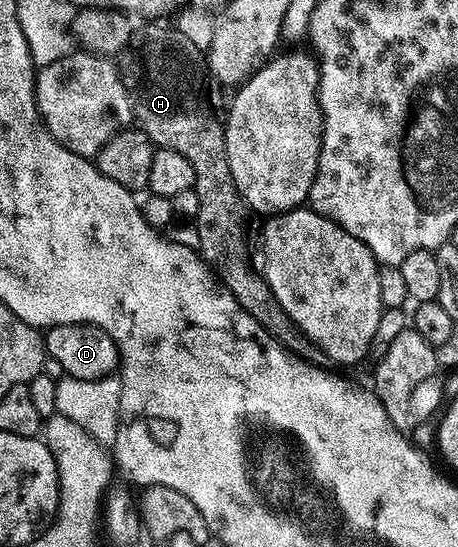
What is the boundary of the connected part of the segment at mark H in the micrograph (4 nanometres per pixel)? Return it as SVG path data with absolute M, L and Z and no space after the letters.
M153 31L141 44L128 48L124 56L123 78L125 88L129 90L129 102L133 105L133 118L136 126L144 131L149 140L157 147L170 147L175 153L183 153L187 161L191 161L191 169L195 169L195 185L193 192L199 197L199 213L196 217L196 229L199 233L200 256L209 264L218 279L233 294L235 301L259 321L267 329L267 333L275 341L279 341L300 359L309 359L318 354L318 349L311 340L305 338L300 329L293 326L287 313L275 299L275 293L265 284L260 270L249 260L249 218L251 212L245 205L245 199L235 185L235 177L231 177L231 165L227 165L227 149L225 148L225 129L222 120L213 116L209 103L205 100L205 79L207 83L207 59L201 51L185 35L177 31Z

